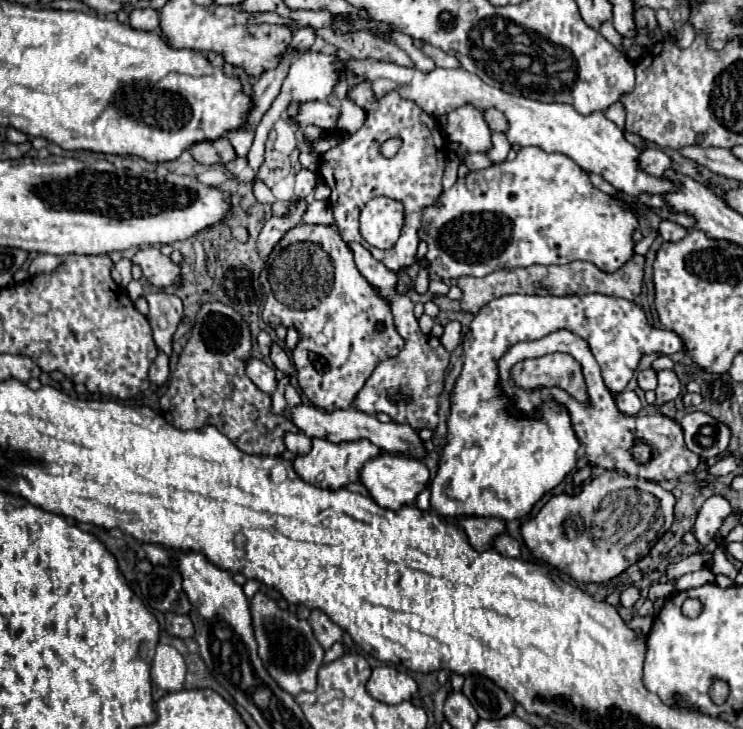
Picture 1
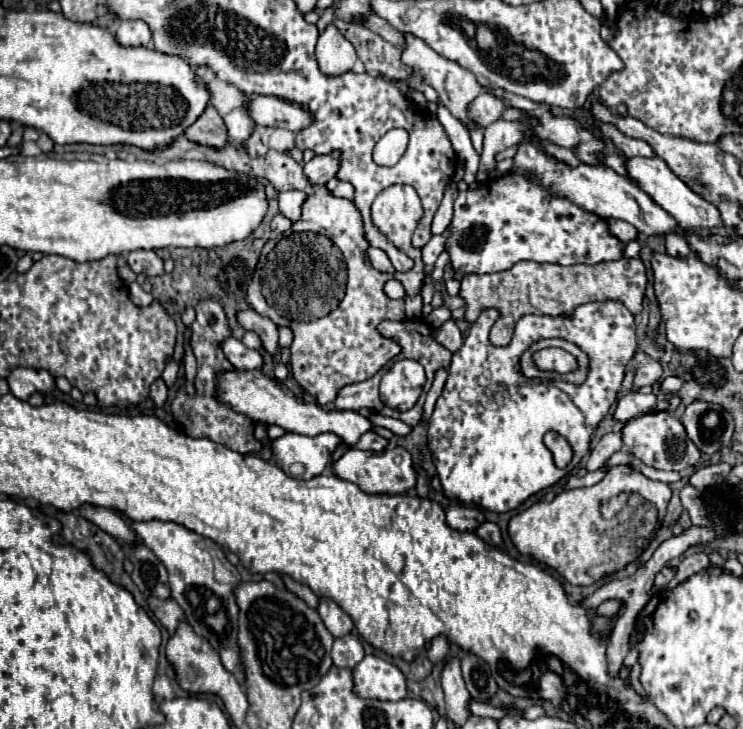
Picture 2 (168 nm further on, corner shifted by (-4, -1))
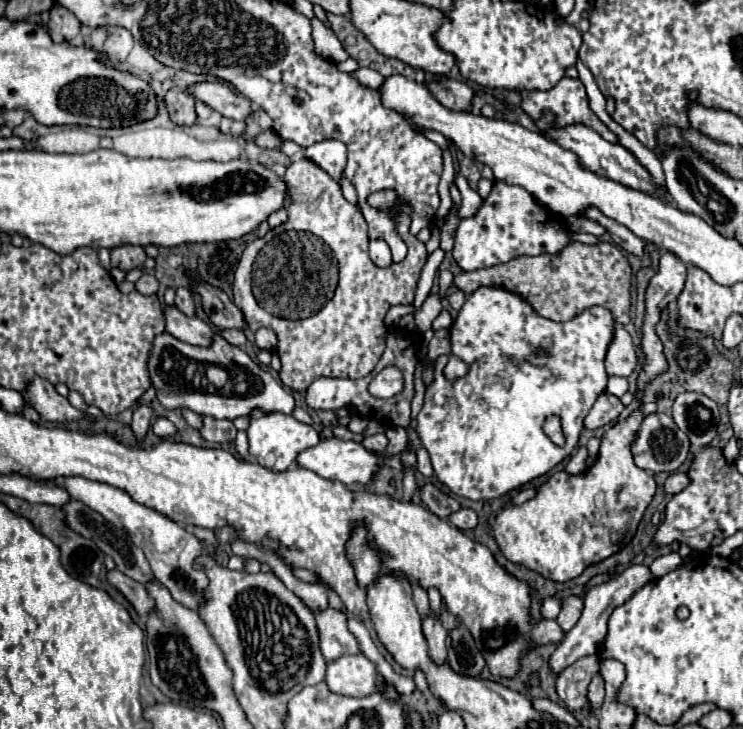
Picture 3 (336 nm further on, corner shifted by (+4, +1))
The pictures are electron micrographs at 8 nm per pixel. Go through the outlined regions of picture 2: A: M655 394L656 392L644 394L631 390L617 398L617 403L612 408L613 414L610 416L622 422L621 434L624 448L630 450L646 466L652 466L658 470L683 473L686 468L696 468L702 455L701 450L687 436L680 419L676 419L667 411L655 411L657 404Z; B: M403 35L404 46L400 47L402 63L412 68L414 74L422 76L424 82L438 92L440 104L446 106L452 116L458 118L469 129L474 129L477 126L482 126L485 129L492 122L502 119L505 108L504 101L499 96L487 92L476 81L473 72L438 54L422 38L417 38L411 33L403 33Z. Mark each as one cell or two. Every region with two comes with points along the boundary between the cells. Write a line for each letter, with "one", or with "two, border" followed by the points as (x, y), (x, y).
A: two, border (654, 411), (650, 410), (630, 418), (623, 425)
B: two, border (485, 90), (476, 95), (467, 104), (465, 109), (465, 114), (477, 125)

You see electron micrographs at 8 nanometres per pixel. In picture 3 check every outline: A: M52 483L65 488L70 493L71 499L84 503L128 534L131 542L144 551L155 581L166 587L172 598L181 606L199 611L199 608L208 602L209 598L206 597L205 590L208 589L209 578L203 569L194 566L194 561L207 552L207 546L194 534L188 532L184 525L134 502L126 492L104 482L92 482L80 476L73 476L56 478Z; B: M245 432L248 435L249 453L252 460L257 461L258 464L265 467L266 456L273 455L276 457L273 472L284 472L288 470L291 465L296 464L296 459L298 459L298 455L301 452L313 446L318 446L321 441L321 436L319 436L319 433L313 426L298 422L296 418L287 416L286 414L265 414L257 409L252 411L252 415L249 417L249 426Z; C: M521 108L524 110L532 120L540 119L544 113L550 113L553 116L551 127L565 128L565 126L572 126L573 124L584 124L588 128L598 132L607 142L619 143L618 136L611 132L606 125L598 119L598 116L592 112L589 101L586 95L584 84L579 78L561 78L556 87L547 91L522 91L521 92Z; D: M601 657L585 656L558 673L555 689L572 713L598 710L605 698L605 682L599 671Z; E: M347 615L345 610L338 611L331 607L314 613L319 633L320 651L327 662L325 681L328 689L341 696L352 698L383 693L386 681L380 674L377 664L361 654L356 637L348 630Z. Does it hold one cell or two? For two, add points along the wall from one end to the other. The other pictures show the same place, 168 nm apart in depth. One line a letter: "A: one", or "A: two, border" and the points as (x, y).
A: one
B: one
C: one
D: two, border (599, 671), (587, 685), (586, 696), (592, 709)
E: two, border (360, 653), (341, 655), (334, 661), (327, 663)

